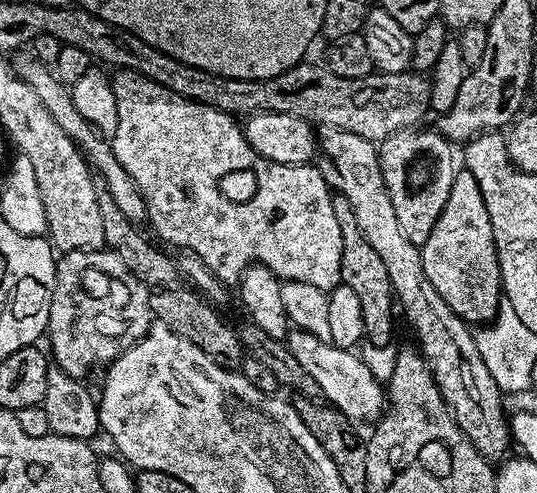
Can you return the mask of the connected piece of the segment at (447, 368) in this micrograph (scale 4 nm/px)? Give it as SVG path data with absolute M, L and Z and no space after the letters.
M325 127L318 135L318 166L322 177L328 182L329 188L335 194L346 197L350 201L350 209L354 209L354 217L358 221L358 229L362 229L362 237L370 241L370 246L378 252L382 265L386 265L386 273L390 277L390 285L395 302L404 310L412 331L416 334L418 350L428 360L428 367L432 371L434 381L438 385L446 405L452 410L454 421L466 433L466 437L490 461L500 461L509 454L508 447L513 446L512 429L509 416L504 416L505 396L500 385L490 377L488 364L482 361L482 353L478 353L476 336L473 328L464 322L446 301L438 294L438 289L430 285L430 277L422 269L420 247L414 241L406 238L398 226L398 217L394 214L394 204L390 202L390 193L386 189L386 181L382 177L380 168L380 153L377 144L366 137L358 137L358 133L346 133L337 127Z

